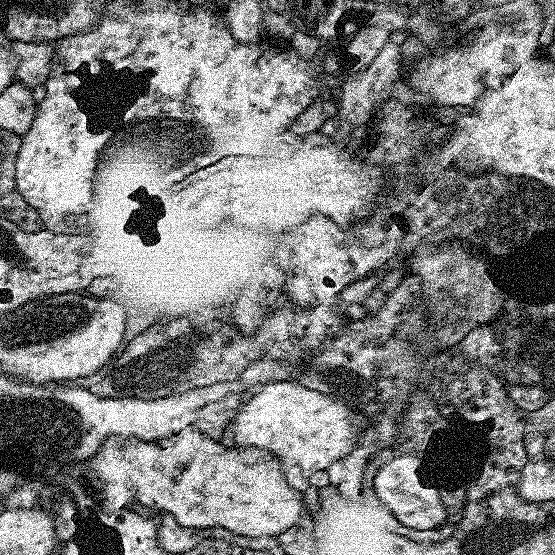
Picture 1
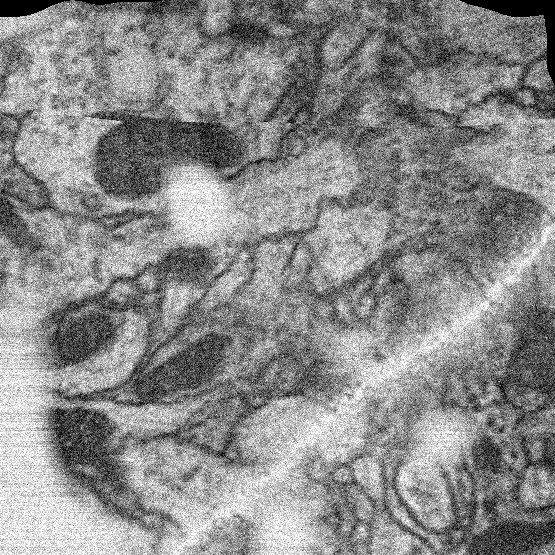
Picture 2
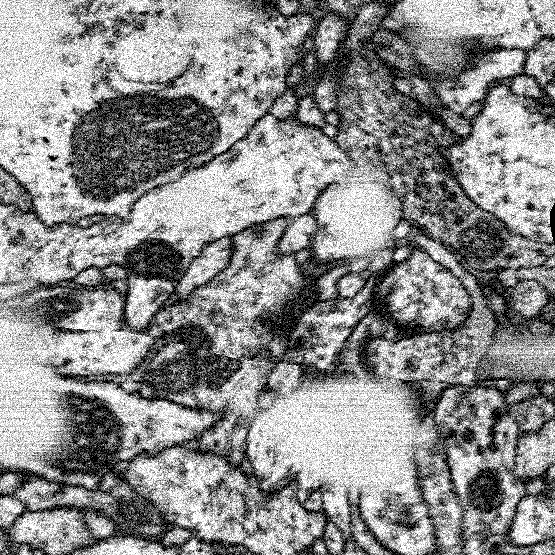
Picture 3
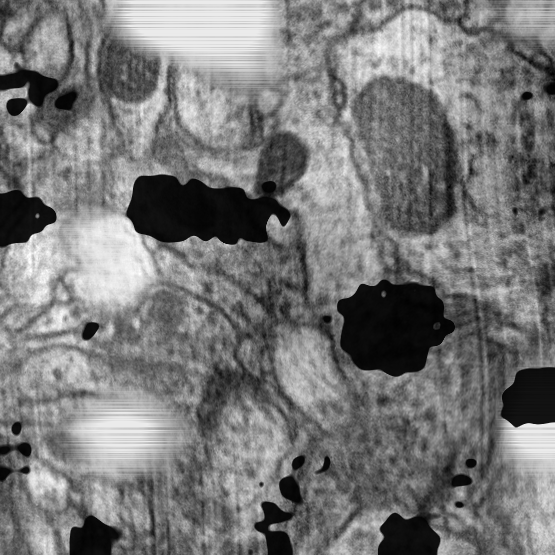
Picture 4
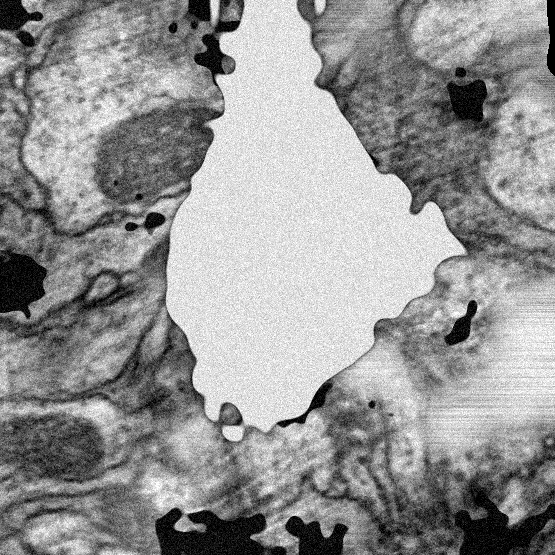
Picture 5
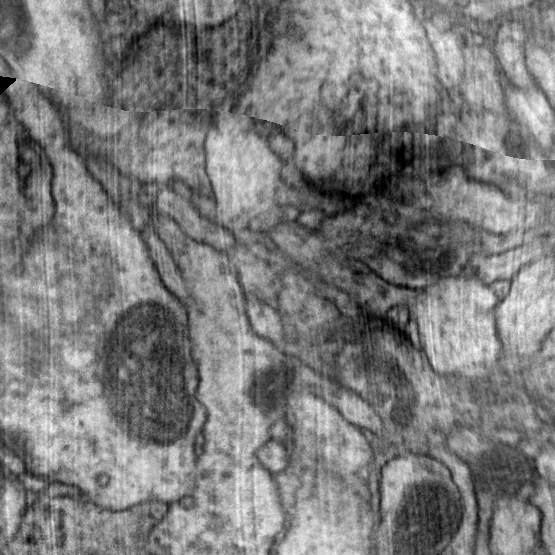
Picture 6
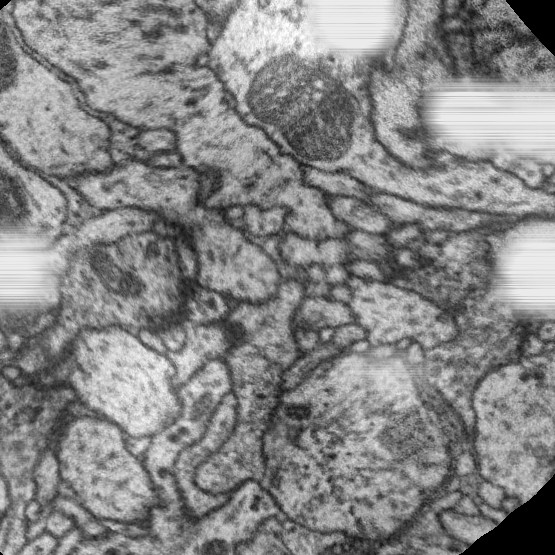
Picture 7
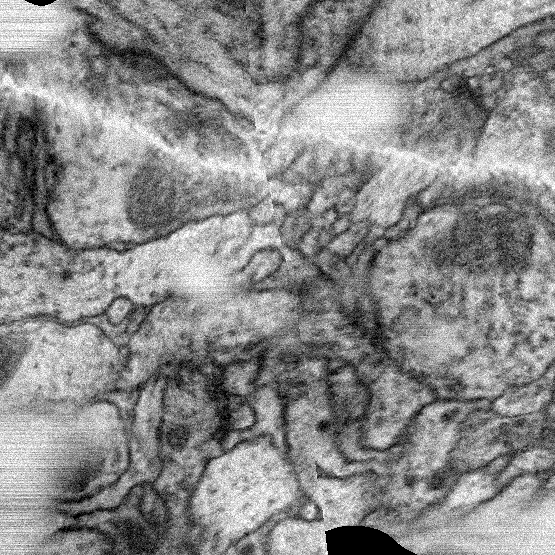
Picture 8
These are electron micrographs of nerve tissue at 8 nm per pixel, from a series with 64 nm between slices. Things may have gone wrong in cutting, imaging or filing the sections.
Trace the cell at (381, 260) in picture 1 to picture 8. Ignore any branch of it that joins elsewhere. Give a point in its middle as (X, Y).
(386, 196)

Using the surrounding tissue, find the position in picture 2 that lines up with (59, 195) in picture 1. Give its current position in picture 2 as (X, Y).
(61, 170)

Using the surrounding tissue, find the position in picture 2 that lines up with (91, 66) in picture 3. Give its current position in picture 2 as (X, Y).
(82, 87)

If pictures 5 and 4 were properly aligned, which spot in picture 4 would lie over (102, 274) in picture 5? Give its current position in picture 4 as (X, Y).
(280, 96)

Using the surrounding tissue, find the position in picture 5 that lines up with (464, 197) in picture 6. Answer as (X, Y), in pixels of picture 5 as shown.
(404, 415)

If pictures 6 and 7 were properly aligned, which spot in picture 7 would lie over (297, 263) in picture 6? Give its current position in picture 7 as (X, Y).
(276, 300)

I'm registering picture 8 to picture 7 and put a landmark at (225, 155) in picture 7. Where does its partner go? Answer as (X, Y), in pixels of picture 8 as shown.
(171, 271)

